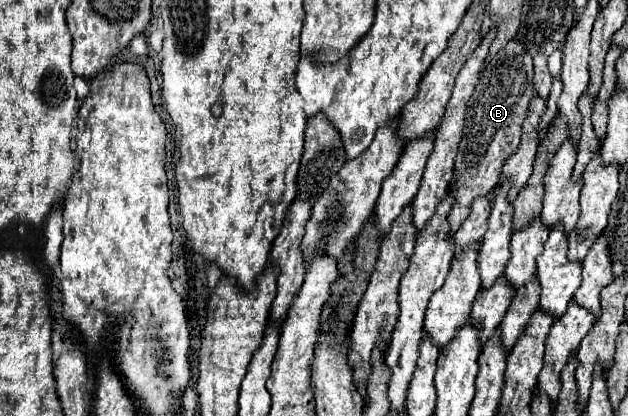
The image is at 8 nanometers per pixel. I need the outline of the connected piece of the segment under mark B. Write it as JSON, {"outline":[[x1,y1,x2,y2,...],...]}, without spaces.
{"outline":[[510,39,508,45,500,49,482,71,482,77,468,101,464,135,454,161,456,173,452,181,456,181,456,203,448,215,452,233,456,233,456,229,460,229,460,225,468,217,472,201,480,195,488,195,494,191,508,153,514,153,518,149,522,121,534,95,532,75,532,57,516,39]]}

